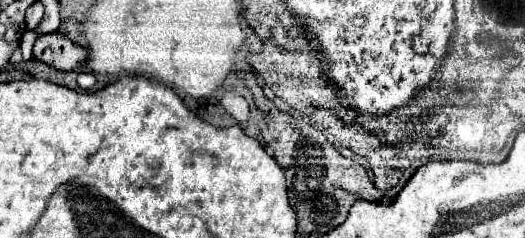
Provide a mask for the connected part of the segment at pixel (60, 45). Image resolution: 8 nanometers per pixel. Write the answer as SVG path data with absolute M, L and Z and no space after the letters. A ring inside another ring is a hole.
M48 33L40 35L34 43L34 59L56 67L60 71L72 71L82 67L86 61L86 49L74 45L62 33Z

